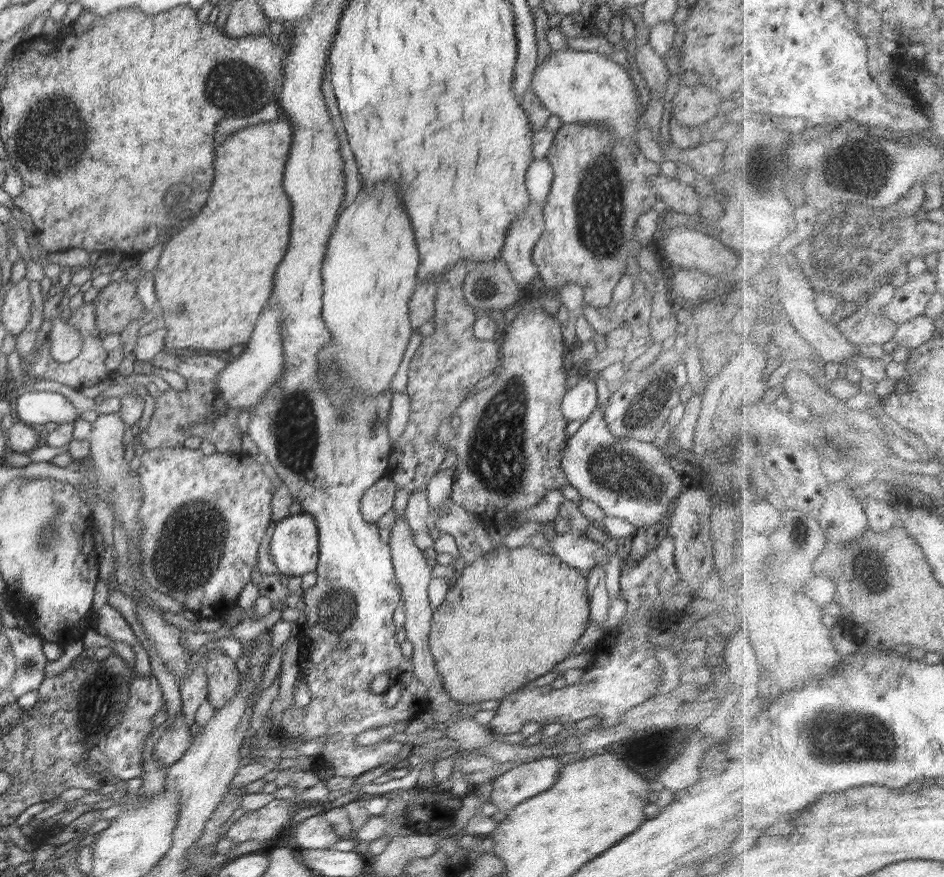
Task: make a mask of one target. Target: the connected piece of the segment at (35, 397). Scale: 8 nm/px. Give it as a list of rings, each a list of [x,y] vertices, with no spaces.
[[[39,387],[13,398],[16,421],[33,427],[40,427],[47,422],[68,424],[81,418],[78,410],[66,396],[57,392],[42,391]]]

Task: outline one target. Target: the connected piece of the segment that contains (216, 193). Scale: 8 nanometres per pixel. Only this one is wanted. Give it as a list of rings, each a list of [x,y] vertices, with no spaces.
[[[287,118],[238,130],[216,148],[216,178],[202,212],[164,246],[154,268],[157,301],[164,308],[165,350],[216,351],[245,345],[265,308],[274,272],[290,240],[292,204],[282,188],[292,142]]]

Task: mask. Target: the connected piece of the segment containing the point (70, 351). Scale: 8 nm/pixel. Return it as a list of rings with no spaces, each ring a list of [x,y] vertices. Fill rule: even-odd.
[[[66,316],[51,318],[52,331],[48,344],[50,355],[60,363],[74,360],[82,351],[83,337],[66,322]]]

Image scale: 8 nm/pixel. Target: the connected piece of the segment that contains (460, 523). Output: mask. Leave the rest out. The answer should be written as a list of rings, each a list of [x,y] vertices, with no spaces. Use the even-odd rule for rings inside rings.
[[[448,498],[444,514],[435,520],[435,524],[442,534],[448,532],[454,536],[458,552],[466,565],[493,549],[488,526],[452,498]]]

